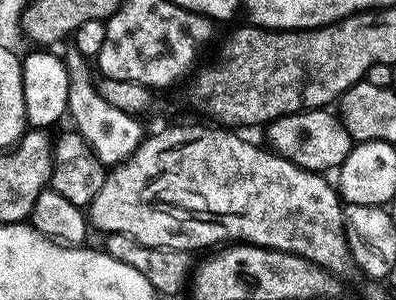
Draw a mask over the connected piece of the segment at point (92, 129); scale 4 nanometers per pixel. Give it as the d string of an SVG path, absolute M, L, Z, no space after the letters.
M69 44L67 50L63 51L62 58L69 75L69 107L67 112L69 118L73 119L75 123L73 125L75 130L89 142L103 164L115 165L126 160L144 139L142 127L137 122L139 120L133 114L112 107L110 103L101 98L100 93L94 87L95 78L91 64L86 57L80 54L78 48Z

